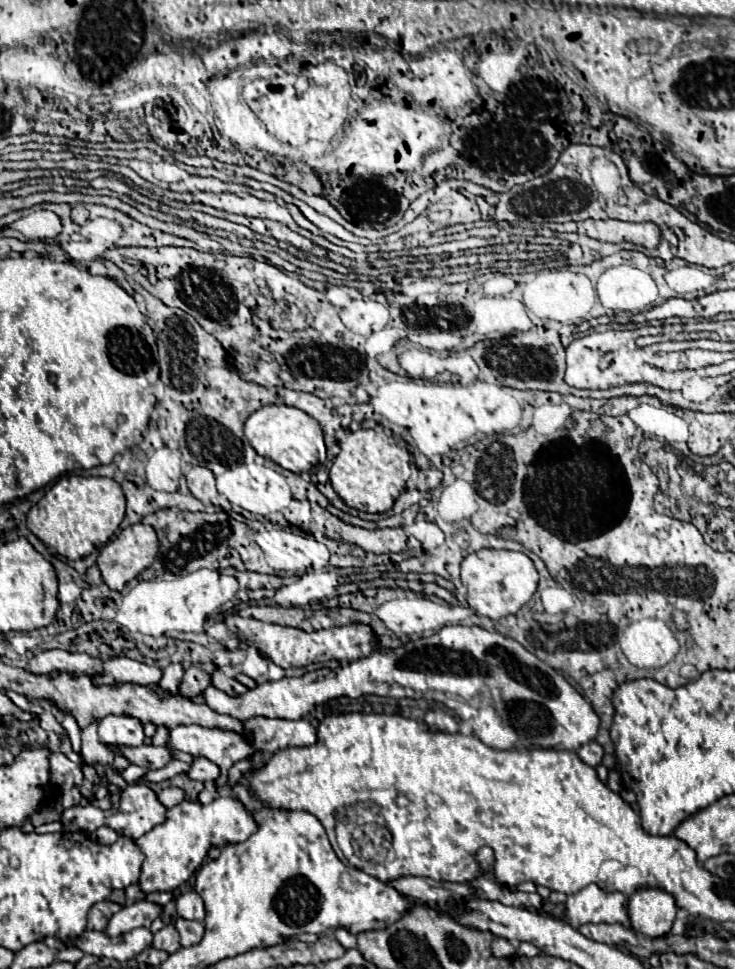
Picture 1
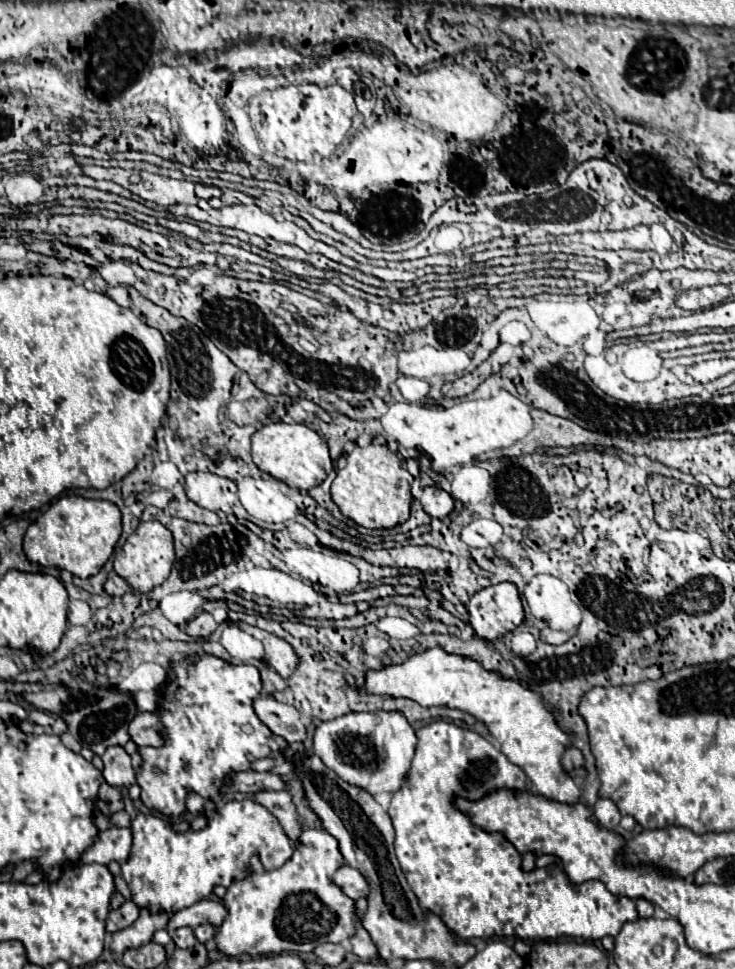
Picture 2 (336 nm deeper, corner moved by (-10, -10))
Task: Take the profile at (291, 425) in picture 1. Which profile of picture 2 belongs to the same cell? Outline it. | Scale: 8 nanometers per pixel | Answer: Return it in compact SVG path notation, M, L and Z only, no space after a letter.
M275 422L259 428L251 436L251 456L259 470L297 490L311 490L313 486L319 486L327 478L325 464L331 462L327 442L317 432L307 428L305 424L285 422Z

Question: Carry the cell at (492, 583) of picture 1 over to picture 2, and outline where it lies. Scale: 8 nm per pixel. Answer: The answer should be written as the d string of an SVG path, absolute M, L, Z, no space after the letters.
M501 582L473 594L467 612L475 636L483 640L497 640L513 632L525 618L521 596L511 582Z

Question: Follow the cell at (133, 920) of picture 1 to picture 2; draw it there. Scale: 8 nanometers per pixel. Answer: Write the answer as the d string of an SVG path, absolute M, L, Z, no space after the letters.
M201 900L185 910L175 912L175 916L171 918L171 922L167 924L167 930L177 930L181 926L201 926L201 924L213 924L215 928L219 928L223 924L227 916L227 908L221 902L213 902L213 900Z

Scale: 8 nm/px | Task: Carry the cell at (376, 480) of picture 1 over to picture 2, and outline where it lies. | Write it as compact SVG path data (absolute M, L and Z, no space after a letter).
M357 446L347 456L345 468L337 470L337 478L331 484L331 498L345 518L351 518L363 528L393 528L409 518L409 506L413 500L409 480L411 474L387 446Z

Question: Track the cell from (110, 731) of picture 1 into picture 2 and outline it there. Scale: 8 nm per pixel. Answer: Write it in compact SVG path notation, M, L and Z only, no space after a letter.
M109 746L101 758L103 758L103 778L109 786L123 788L135 784L131 758L121 746Z

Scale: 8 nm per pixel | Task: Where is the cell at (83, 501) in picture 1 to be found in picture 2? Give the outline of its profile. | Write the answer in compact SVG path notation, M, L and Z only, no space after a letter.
M63 496L37 518L23 536L23 552L29 562L45 568L69 570L73 576L91 578L113 554L121 534L121 512L113 502L87 500L81 496Z

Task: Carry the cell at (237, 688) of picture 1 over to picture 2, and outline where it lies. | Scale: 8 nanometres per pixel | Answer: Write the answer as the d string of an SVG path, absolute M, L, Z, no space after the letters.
M267 696L255 700L255 712L271 732L283 736L289 744L305 740L307 732L305 724L299 718L297 708L277 702L273 696Z

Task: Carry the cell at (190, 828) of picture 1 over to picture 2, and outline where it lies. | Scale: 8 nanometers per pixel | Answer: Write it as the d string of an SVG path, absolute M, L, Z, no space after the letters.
M255 800L227 802L219 808L219 816L197 832L177 834L167 822L151 814L137 814L131 832L133 848L121 872L133 892L133 902L151 912L179 912L207 898L215 886L229 888L231 882L247 878L247 864L253 854L259 856L265 870L281 868L293 856L291 840L279 820Z

